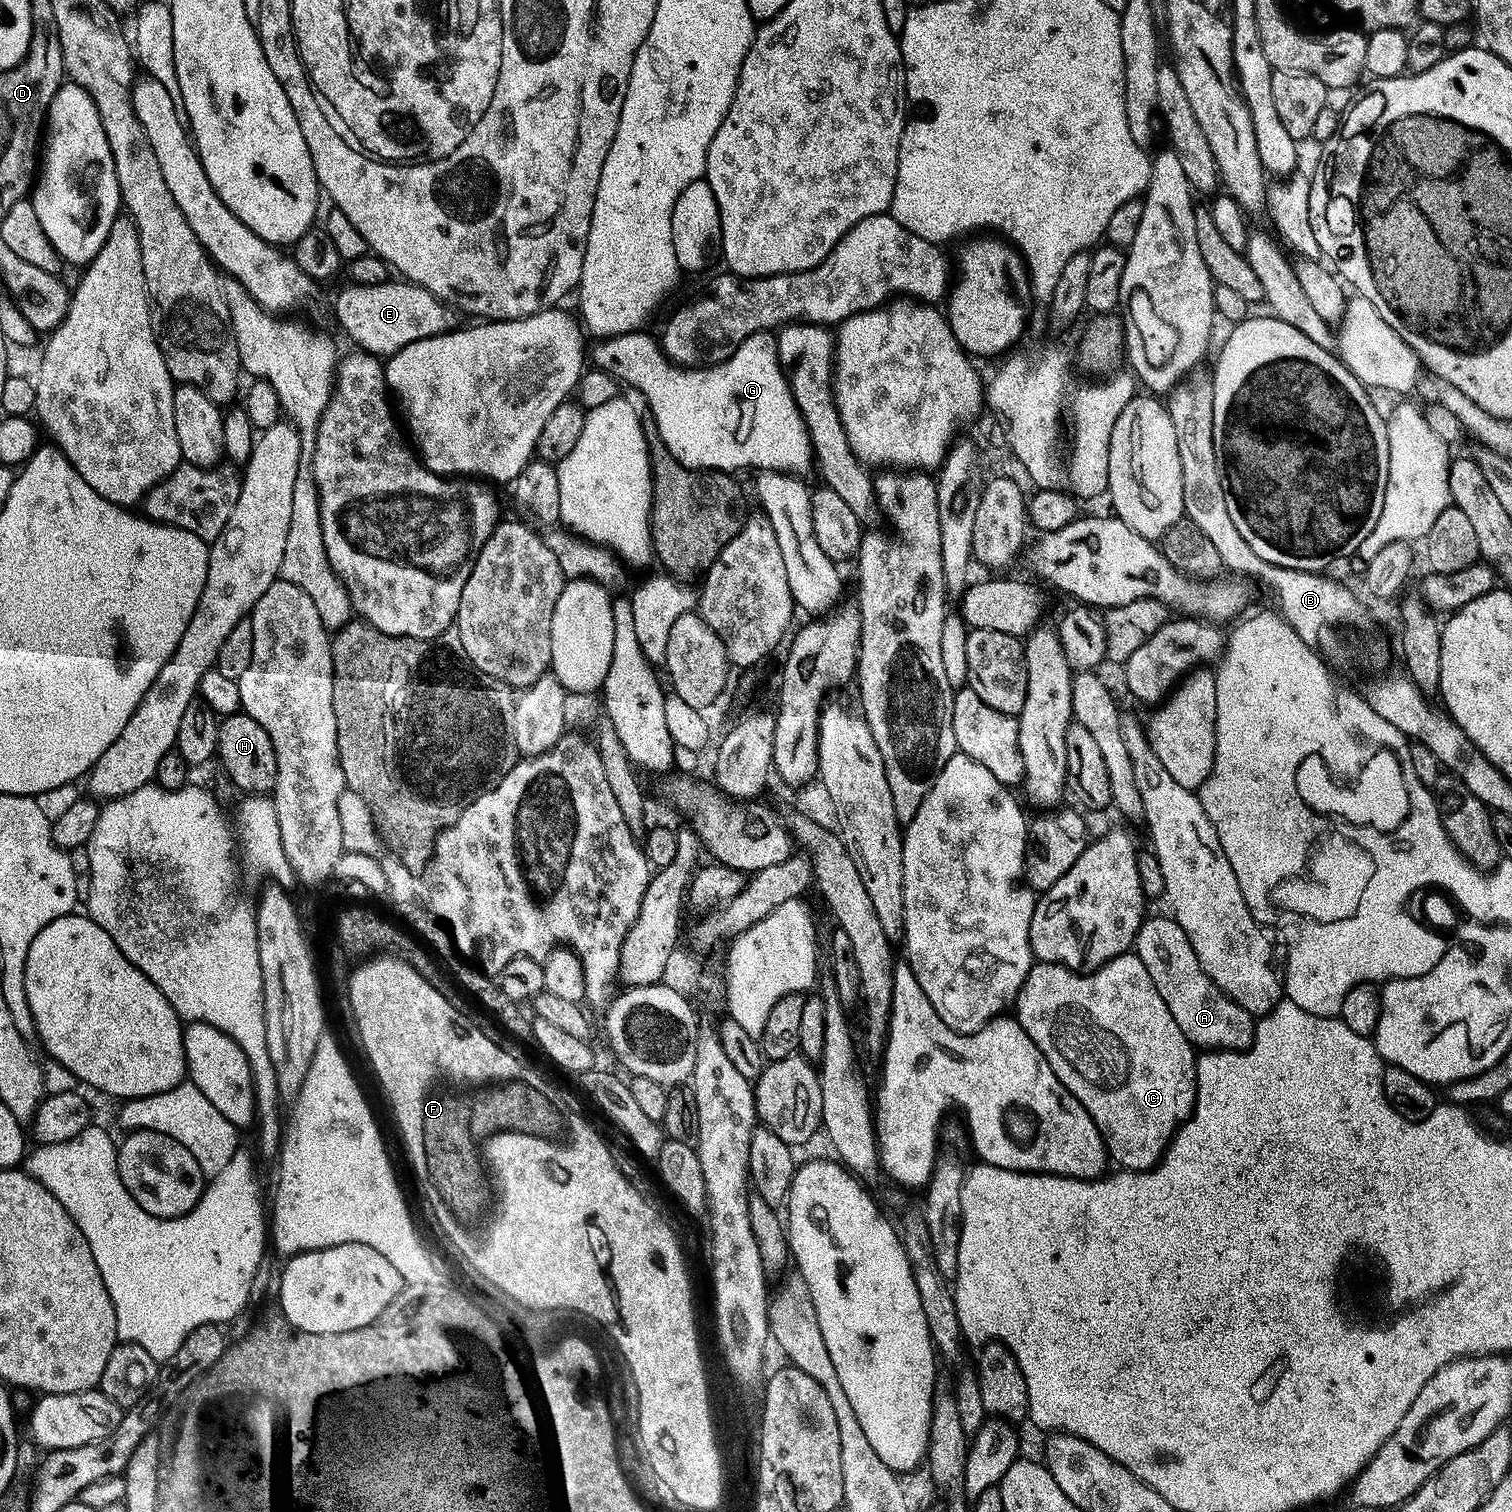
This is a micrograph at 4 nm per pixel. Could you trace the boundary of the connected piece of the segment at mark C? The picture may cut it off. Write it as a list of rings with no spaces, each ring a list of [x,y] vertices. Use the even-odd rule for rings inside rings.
[[[1135,951],[1123,952],[1121,956],[1106,961],[1101,968],[1086,973],[1071,972],[1070,969],[1063,968],[1060,964],[1033,963],[1028,977],[1024,980],[1024,985],[1015,998],[1015,1008],[1014,1019],[1022,1026],[1022,1030],[1026,1030],[1026,1034],[1030,1034],[1034,1046],[1038,1046],[1038,1050],[1046,1058],[1050,1070],[1054,1070],[1058,1082],[1062,1086],[1066,1086],[1066,1090],[1070,1090],[1070,1094],[1074,1094],[1074,1098],[1078,1098],[1078,1102],[1087,1110],[1090,1118],[1094,1118],[1094,1126],[1098,1126],[1100,1136],[1104,1139],[1104,1146],[1108,1149],[1109,1157],[1115,1163],[1117,1160],[1120,1163],[1117,1165],[1121,1169],[1133,1172],[1147,1172],[1149,1168],[1158,1164],[1164,1154],[1166,1142],[1171,1140],[1173,1132],[1192,1113],[1192,1107],[1196,1101],[1196,1057],[1198,1052],[1188,1041],[1186,1034],[1182,1034],[1182,1026],[1178,1026],[1174,1014],[1170,1014],[1162,994],[1158,994],[1146,966],[1142,966],[1142,962],[1136,957]]]

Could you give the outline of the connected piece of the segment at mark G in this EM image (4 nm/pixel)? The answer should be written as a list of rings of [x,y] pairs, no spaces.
[[[637,330],[635,332],[623,332],[620,336],[606,336],[595,341],[596,345],[590,348],[590,364],[595,371],[608,372],[617,381],[629,384],[632,388],[637,388],[644,395],[647,411],[651,412],[652,417],[656,419],[658,426],[658,434],[662,438],[662,442],[666,442],[666,446],[670,450],[670,454],[674,454],[674,458],[678,458],[678,462],[682,462],[687,468],[695,468],[697,470],[715,470],[717,472],[735,473],[735,468],[752,468],[751,470],[763,470],[766,472],[787,472],[789,474],[805,474],[804,472],[813,471],[814,457],[812,455],[812,439],[808,437],[806,430],[806,422],[802,418],[802,414],[798,410],[798,406],[794,402],[794,394],[788,385],[788,379],[784,377],[784,371],[780,369],[780,359],[778,358],[778,350],[776,349],[776,338],[772,332],[755,332],[750,334],[750,338],[746,338],[734,350],[734,354],[730,358],[726,358],[720,364],[711,366],[677,366],[672,363],[664,354],[664,349],[652,336],[647,336],[647,331]]]

